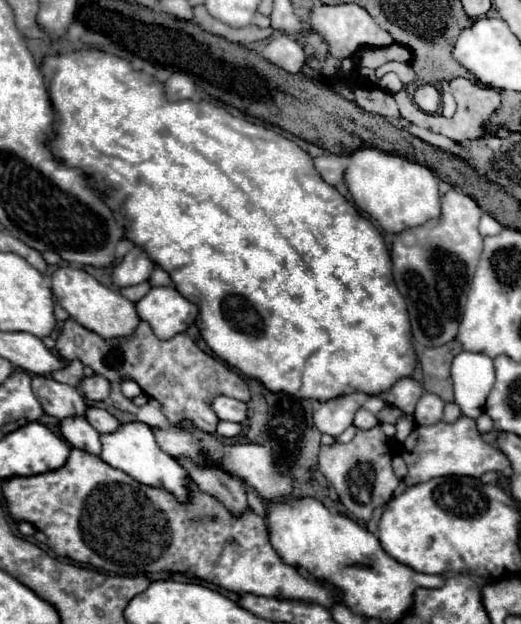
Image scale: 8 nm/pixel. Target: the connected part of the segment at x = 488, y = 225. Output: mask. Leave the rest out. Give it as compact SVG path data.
M483 215L481 217L481 223L479 223L479 233L483 235L483 237L489 237L489 235L499 235L501 233L501 225L491 217L491 215Z

